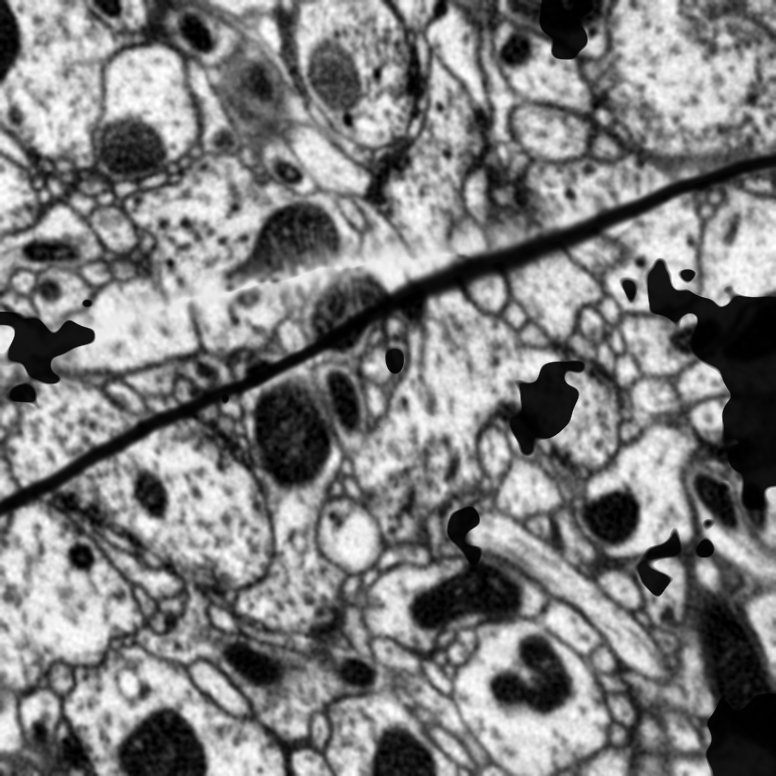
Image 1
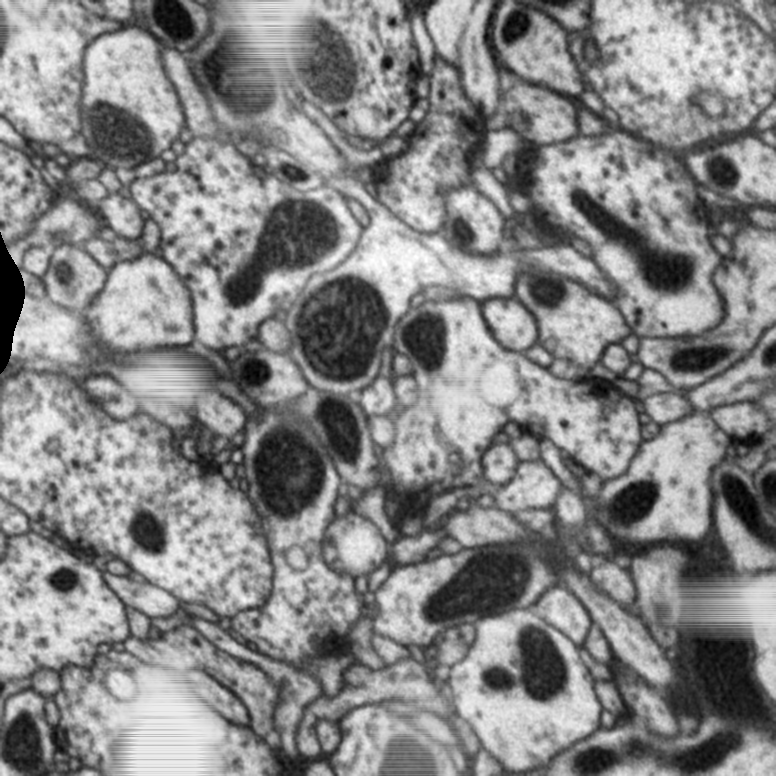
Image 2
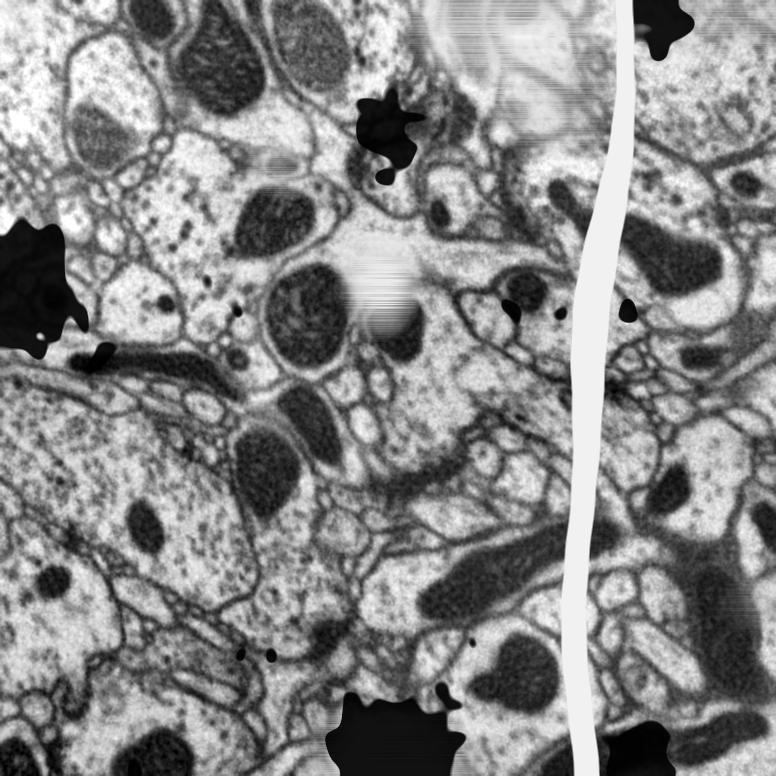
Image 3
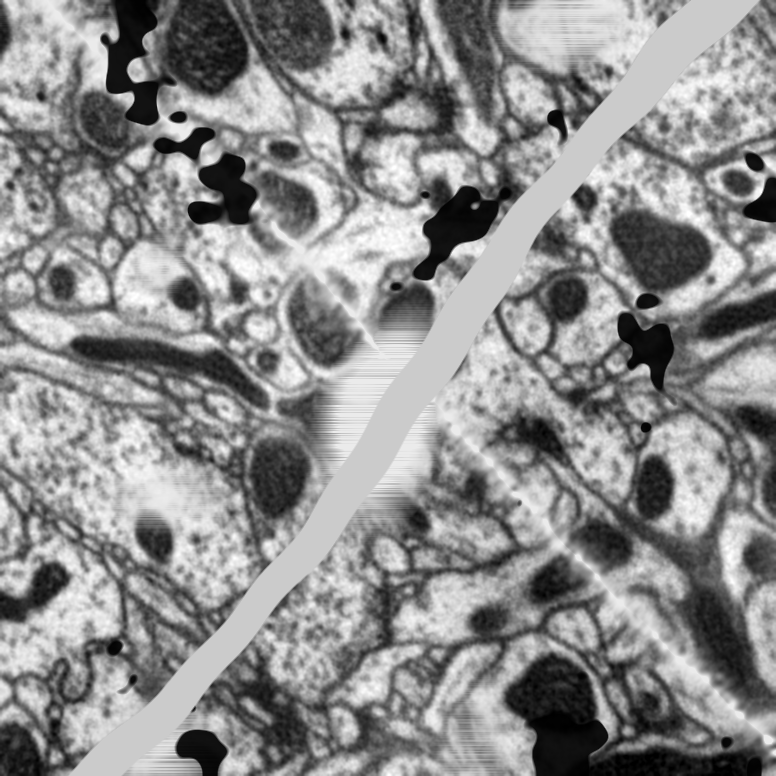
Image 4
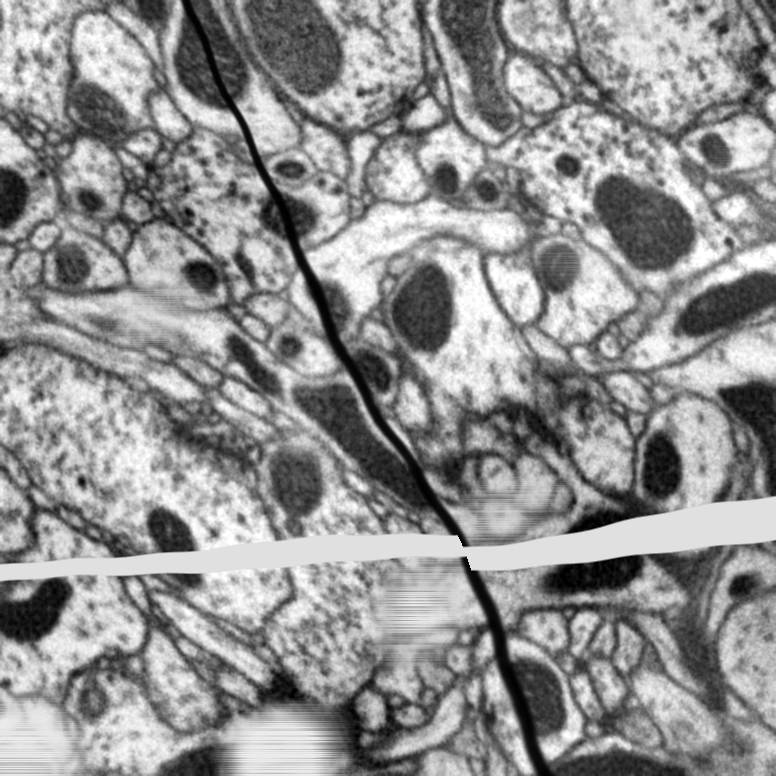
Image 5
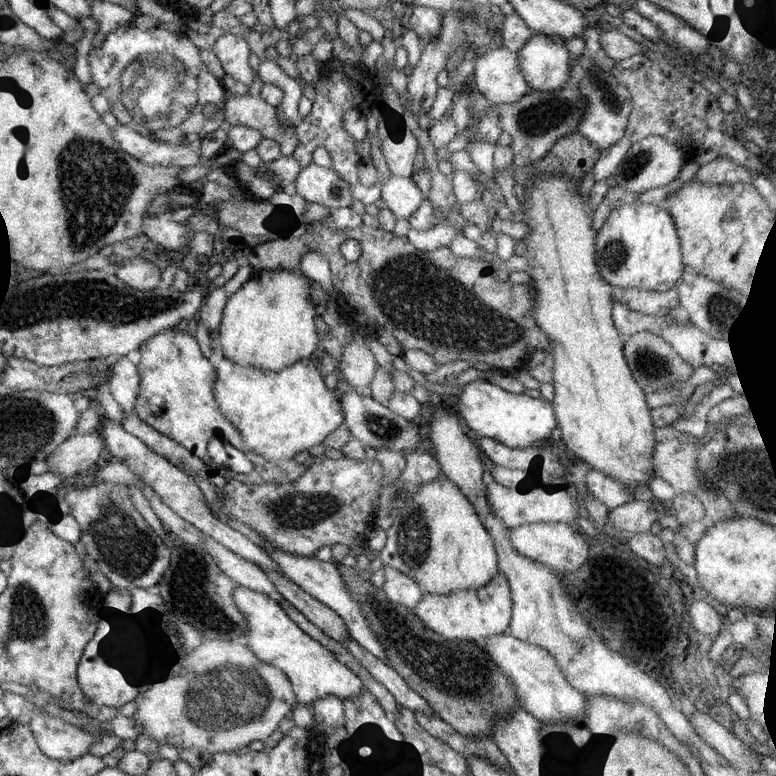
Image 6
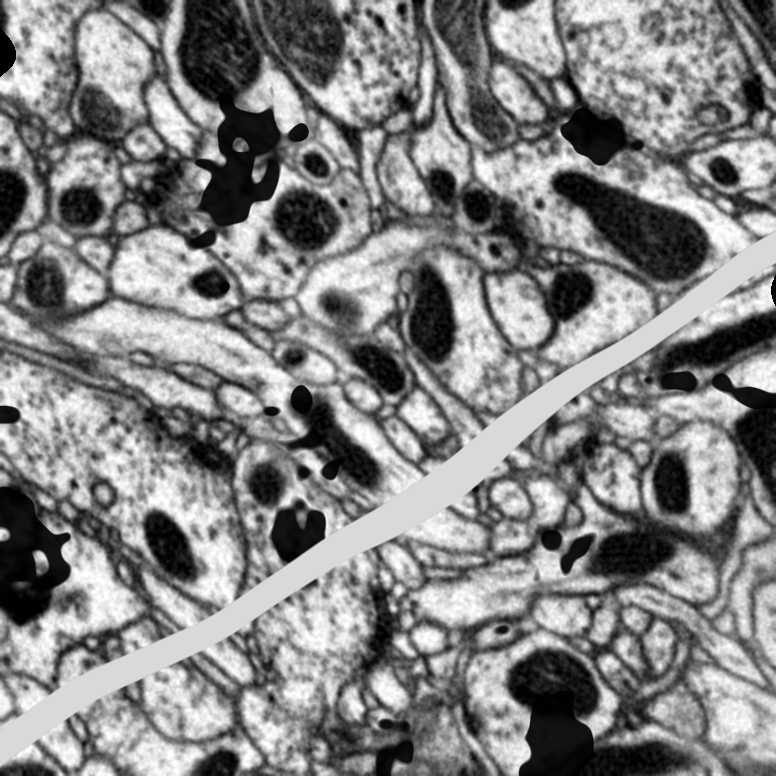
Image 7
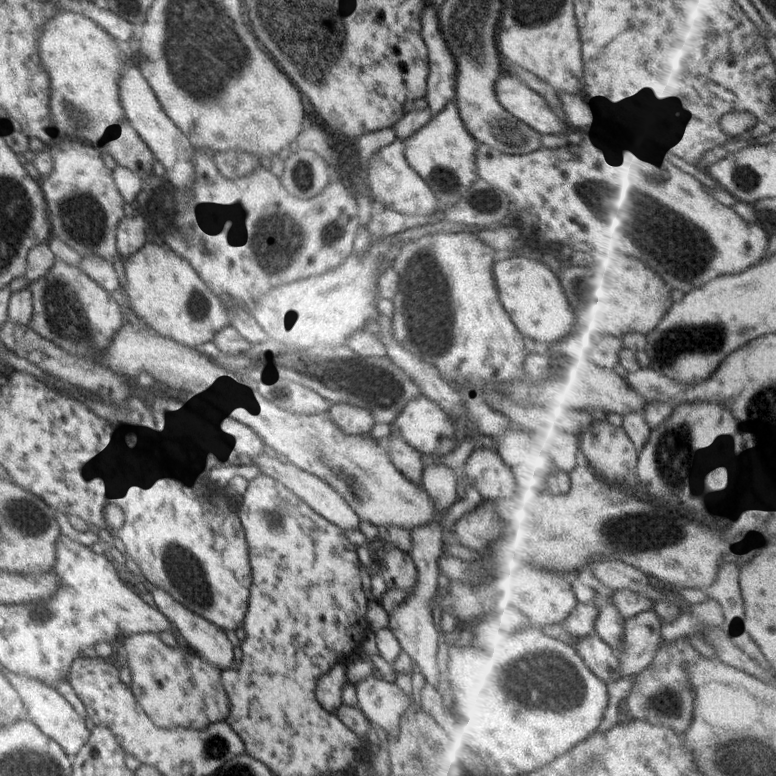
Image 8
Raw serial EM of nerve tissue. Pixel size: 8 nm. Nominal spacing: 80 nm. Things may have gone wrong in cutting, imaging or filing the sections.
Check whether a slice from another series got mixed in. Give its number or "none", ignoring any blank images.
6

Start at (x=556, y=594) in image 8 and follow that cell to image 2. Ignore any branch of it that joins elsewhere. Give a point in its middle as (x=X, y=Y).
(x=561, y=610)

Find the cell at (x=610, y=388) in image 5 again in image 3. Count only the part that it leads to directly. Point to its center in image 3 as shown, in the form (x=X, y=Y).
(x=677, y=410)

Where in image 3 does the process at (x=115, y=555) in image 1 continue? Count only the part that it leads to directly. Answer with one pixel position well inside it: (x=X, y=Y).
(x=144, y=597)

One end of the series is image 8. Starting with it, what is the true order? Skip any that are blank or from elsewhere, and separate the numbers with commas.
8, 7, 5, 4, 3, 2, 1

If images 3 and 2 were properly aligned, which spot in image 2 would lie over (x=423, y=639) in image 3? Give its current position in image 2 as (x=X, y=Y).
(x=439, y=638)

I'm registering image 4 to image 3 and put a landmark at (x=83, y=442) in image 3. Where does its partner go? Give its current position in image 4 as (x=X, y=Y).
(x=89, y=437)

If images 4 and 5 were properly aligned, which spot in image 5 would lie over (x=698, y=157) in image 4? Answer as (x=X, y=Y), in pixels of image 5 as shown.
(x=671, y=122)

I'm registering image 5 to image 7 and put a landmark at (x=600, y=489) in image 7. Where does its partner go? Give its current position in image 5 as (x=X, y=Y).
(x=591, y=460)

